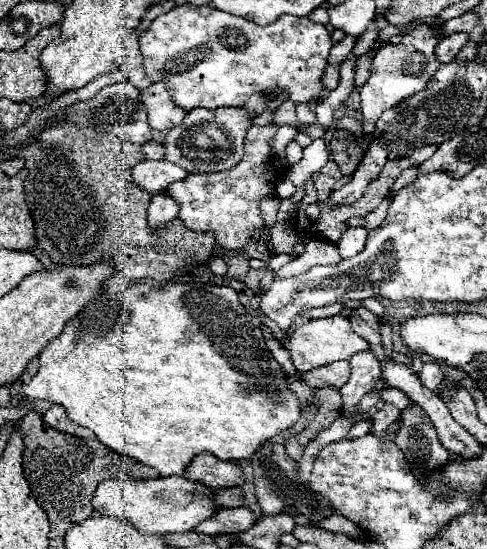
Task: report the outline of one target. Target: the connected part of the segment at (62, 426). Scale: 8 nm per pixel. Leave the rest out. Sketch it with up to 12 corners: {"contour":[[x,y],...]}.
{"contour":[[59,405],[43,415],[51,427],[83,437],[93,439],[91,431],[71,423],[67,411]]}

